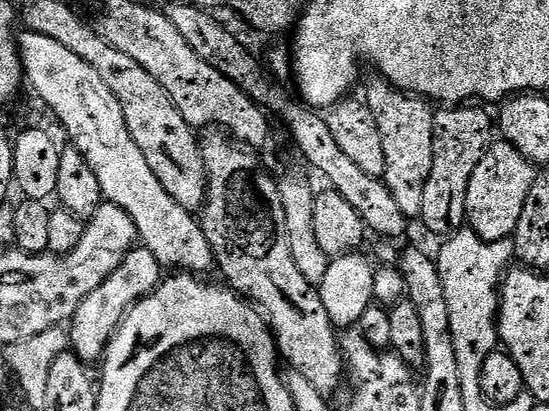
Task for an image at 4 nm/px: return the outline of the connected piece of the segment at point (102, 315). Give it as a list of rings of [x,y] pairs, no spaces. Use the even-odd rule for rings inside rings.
[[[144,245],[134,246],[133,250],[128,251],[119,269],[115,269],[115,273],[111,273],[107,281],[103,281],[103,285],[95,289],[95,293],[86,297],[79,305],[77,312],[73,314],[67,334],[76,355],[87,365],[93,365],[96,359],[98,362],[116,335],[125,314],[136,303],[152,295],[153,290],[160,285],[162,278],[163,268],[155,257],[155,253],[151,253]]]

